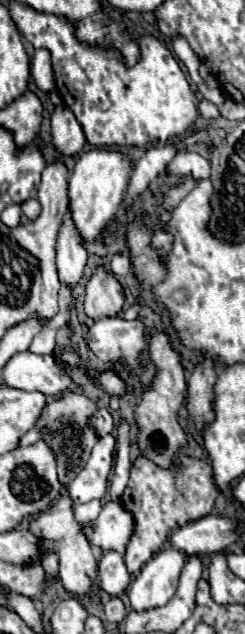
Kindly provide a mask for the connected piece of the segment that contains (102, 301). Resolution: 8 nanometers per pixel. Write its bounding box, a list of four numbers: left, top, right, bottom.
[85,265,125,319]

